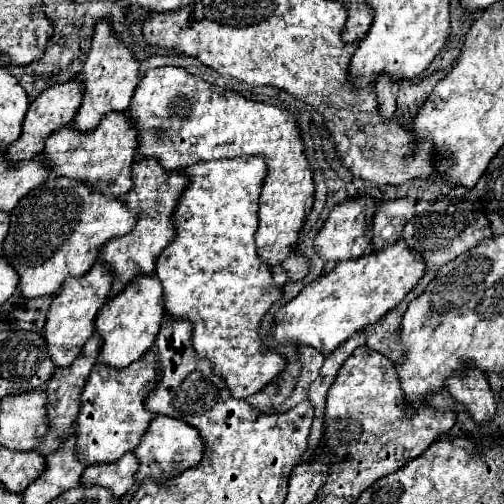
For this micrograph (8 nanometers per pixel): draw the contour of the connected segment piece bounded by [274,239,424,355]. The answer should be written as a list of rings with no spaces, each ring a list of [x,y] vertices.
[[[402,239],[384,251],[342,261],[328,275],[308,283],[292,301],[276,311],[274,339],[296,347],[314,347],[322,355],[330,355],[356,331],[380,321],[390,309],[394,309],[422,275],[422,259],[412,253]]]

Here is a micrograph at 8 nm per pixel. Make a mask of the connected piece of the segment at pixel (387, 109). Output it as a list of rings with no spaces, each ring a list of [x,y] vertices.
[[[380,77],[376,81],[376,99],[378,99],[378,111],[382,115],[384,121],[392,121],[394,119],[394,111],[396,111],[396,87],[388,77]]]

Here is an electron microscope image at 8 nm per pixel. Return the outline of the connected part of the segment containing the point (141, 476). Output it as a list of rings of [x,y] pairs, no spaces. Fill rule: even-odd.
[[[156,415],[152,419],[152,423],[148,425],[148,431],[144,433],[144,439],[138,443],[134,455],[140,461],[140,467],[138,467],[136,475],[134,475],[136,483],[142,483],[144,479],[164,483],[164,481],[174,479],[180,473],[184,473],[186,469],[196,467],[200,463],[200,459],[204,457],[204,439],[186,421],[166,417],[166,415]]]

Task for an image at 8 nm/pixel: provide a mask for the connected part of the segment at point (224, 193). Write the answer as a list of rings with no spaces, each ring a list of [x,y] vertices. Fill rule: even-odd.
[[[236,157],[224,161],[200,161],[176,173],[184,173],[188,185],[172,213],[176,237],[156,259],[154,271],[164,289],[164,311],[172,321],[192,323],[192,349],[212,363],[212,371],[224,379],[232,397],[246,399],[272,381],[286,363],[280,355],[266,351],[266,347],[264,353],[260,353],[262,341],[258,337],[260,319],[270,305],[282,297],[282,291],[272,279],[270,267],[262,265],[254,245],[254,233],[258,227],[258,197],[262,179],[266,177],[266,165],[264,159]]]

